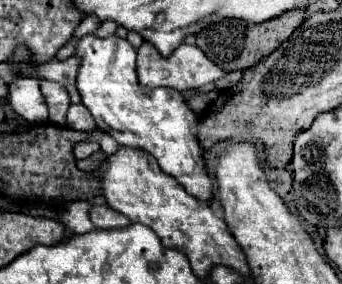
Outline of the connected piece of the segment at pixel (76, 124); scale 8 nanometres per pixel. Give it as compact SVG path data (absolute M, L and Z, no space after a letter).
M70 104L68 124L72 128L76 128L76 130L82 130L82 132L88 132L88 130L94 130L96 128L94 118L90 116L90 112L82 104Z

